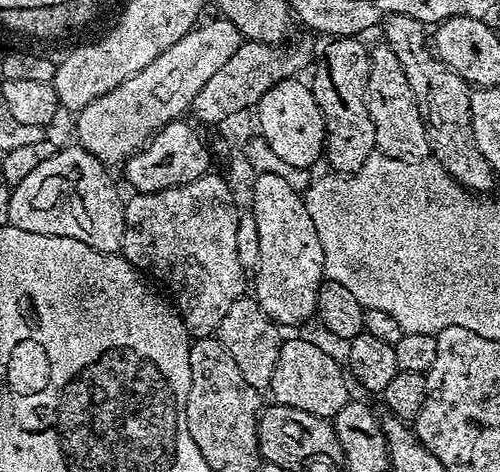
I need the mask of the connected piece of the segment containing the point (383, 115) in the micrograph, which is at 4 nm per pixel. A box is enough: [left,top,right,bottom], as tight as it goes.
[368,42,429,160]

